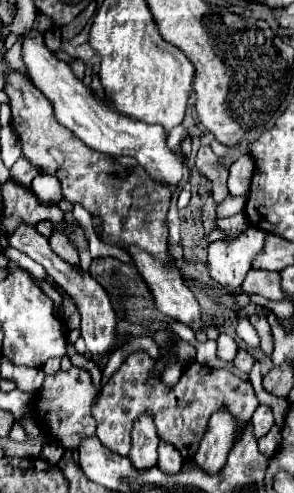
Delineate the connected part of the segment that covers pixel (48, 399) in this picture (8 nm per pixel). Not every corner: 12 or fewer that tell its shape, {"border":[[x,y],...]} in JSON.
{"border":[[72,366],[46,376],[36,420],[68,450],[92,438],[98,390]]}

